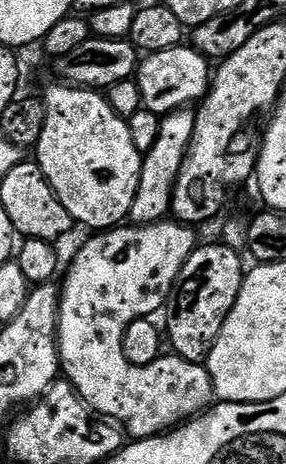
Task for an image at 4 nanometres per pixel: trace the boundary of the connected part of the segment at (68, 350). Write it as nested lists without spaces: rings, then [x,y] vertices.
[[[166,218],[155,224],[147,224],[144,226],[118,226],[108,230],[98,231],[77,253],[73,256],[73,261],[69,264],[69,273],[65,276],[65,285],[60,285],[61,301],[57,307],[57,355],[59,357],[59,368],[63,373],[64,379],[73,385],[73,389],[77,391],[78,396],[85,401],[88,408],[92,408],[98,416],[110,421],[116,422],[123,426],[126,433],[130,432],[130,437],[138,440],[148,440],[150,436],[162,435],[204,413],[206,409],[214,403],[213,379],[209,377],[208,367],[204,363],[192,364],[190,360],[176,354],[162,355],[160,360],[151,362],[147,366],[135,366],[131,362],[127,362],[127,354],[123,354],[123,338],[127,334],[127,326],[131,326],[131,322],[136,320],[144,320],[152,317],[152,312],[160,313],[164,309],[169,293],[173,291],[173,283],[179,278],[179,270],[183,270],[183,266],[187,262],[187,258],[198,247],[199,239],[192,227],[188,224],[178,224],[172,219]]]

